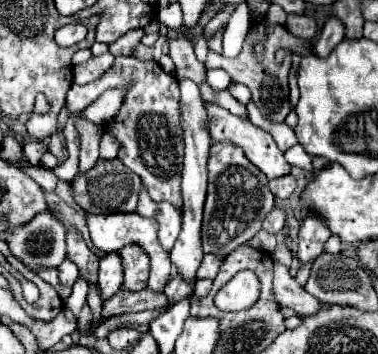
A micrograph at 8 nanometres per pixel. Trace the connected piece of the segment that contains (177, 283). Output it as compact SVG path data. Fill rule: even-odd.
M175 276L164 289L164 294L169 298L171 304L175 304L177 300L181 300L185 294L189 296L193 292L193 286L185 284L185 280L181 276Z

